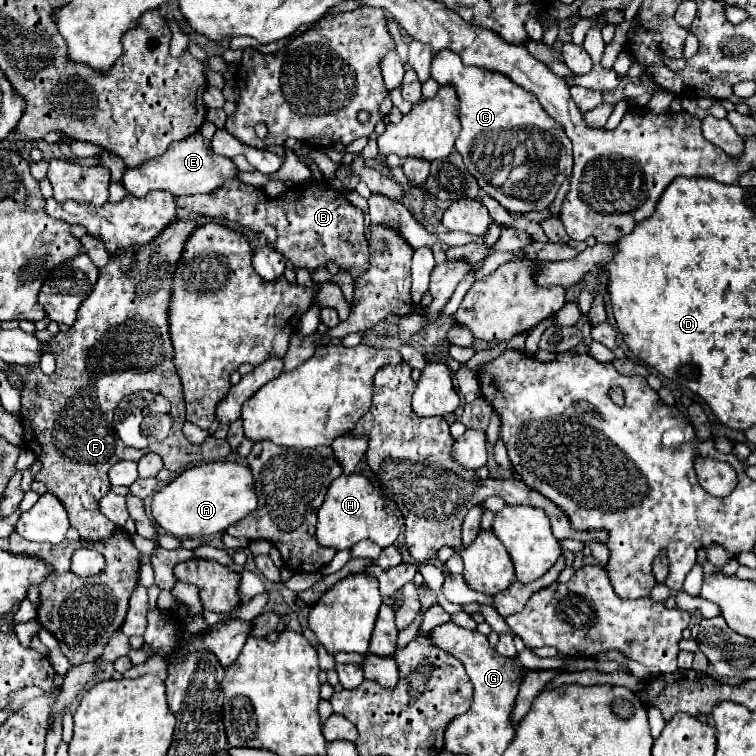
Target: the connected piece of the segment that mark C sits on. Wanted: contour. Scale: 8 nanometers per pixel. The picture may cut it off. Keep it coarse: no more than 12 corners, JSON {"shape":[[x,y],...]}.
{"shape":[[442,49],[456,151],[508,211],[542,211],[572,143],[536,95]]}

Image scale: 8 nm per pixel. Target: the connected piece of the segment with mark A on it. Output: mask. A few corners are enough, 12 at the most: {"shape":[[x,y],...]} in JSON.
{"shape":[[212,461],[156,491],[178,539],[226,531],[256,509],[246,465]]}

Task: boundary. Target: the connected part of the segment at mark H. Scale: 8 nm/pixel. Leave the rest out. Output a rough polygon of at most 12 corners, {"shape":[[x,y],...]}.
{"shape":[[340,475],[318,511],[322,547],[390,547],[396,515],[372,483]]}

